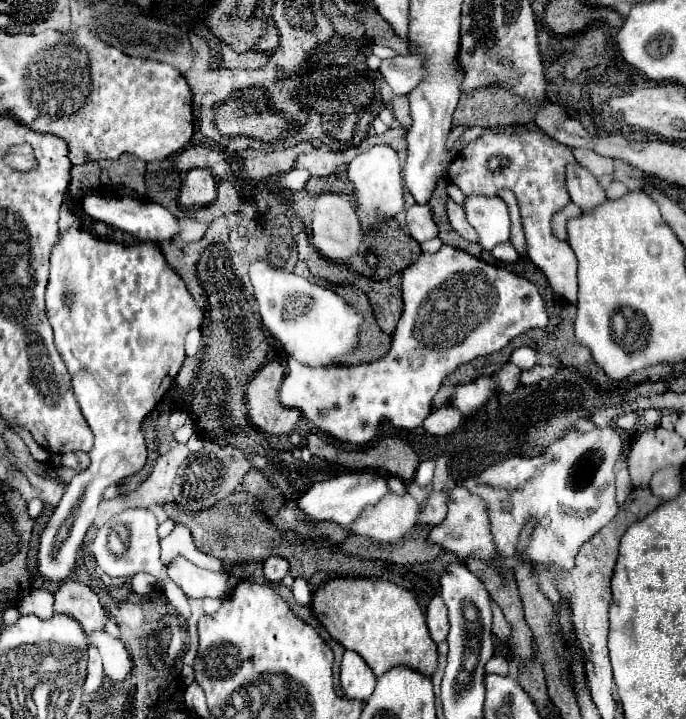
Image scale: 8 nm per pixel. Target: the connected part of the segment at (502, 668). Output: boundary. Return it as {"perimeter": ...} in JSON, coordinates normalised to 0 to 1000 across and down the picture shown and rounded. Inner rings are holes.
{"perimeter":[[[720,911],[720,914],[708,922],[708,936],[723,936],[723,939],[741,936],[741,919],[738,919],[732,911]]]}

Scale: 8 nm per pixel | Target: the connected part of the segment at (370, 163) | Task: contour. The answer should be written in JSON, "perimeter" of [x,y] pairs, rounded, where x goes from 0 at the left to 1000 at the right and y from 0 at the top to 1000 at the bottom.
{"perimeter":[[[548,202],[522,218],[513,221],[507,246],[516,255],[516,274],[522,280],[522,296],[531,313],[531,321],[539,324],[563,302],[574,302],[589,288],[589,257],[586,257],[586,229],[580,213],[566,202]]]}

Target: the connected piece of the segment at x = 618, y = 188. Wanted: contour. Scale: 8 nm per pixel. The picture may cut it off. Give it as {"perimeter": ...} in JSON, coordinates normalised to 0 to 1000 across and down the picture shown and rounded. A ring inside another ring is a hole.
{"perimeter":[[[898,249],[883,260],[883,274],[886,274],[886,277],[901,277],[901,274],[907,274],[910,268],[915,268],[915,260],[913,260],[910,255],[898,252]]]}

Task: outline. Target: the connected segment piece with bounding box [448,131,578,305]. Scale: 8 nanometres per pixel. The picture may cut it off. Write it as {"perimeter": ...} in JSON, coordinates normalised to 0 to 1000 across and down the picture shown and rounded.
{"perimeter":[[[708,182],[671,210],[665,224],[656,229],[653,246],[679,271],[694,268],[714,274],[723,271],[726,263],[743,263],[755,277],[767,346],[776,366],[790,374],[808,408],[840,424],[840,357],[831,341],[825,335],[810,335],[802,321],[805,299],[831,280],[822,252],[822,229],[828,224],[837,224],[831,207],[796,193],[790,182],[773,182],[761,188],[729,188]]]}

